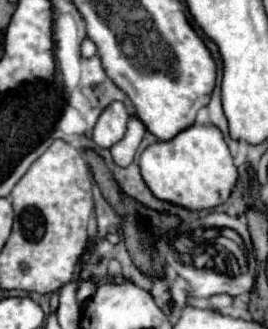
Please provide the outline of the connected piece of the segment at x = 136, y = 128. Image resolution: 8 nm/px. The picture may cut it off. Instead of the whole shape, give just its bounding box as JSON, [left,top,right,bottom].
[111,118,145,166]

